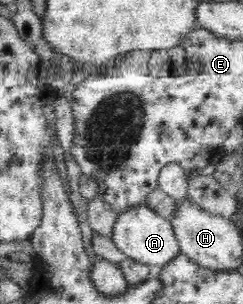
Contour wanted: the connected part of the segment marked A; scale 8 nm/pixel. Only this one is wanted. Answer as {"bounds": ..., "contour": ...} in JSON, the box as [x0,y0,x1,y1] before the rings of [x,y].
{"bounds":[112,204,182,270],"contour":[[[147,204],[131,207],[125,210],[125,213],[119,214],[119,219],[113,229],[112,239],[119,250],[123,251],[128,258],[135,259],[138,263],[147,265],[151,269],[160,270],[169,266],[182,253],[176,237],[176,229],[173,228],[171,220],[157,214]]]}

